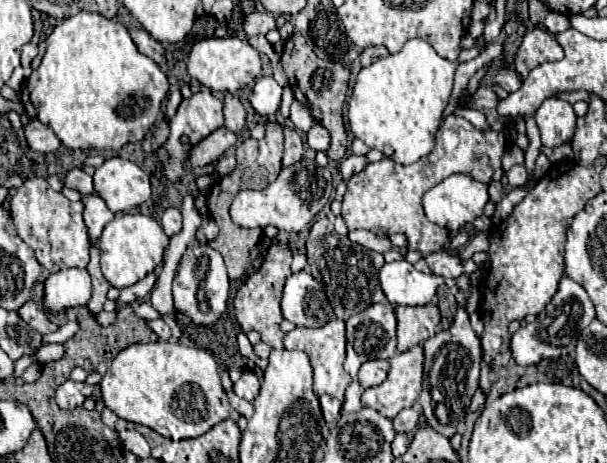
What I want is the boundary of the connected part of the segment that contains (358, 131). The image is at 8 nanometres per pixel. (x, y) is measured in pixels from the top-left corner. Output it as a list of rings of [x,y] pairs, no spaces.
[[[414,38],[408,40],[400,52],[362,68],[348,100],[348,124],[354,136],[402,166],[428,156],[434,148],[434,134],[442,122],[442,112],[452,94],[454,70],[460,62],[476,58],[484,48],[483,42],[477,39],[471,49],[460,52],[456,62],[450,62],[438,56],[426,40]]]

